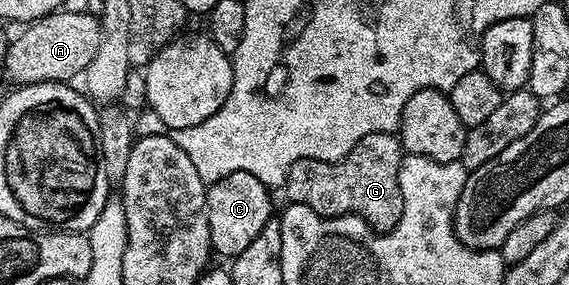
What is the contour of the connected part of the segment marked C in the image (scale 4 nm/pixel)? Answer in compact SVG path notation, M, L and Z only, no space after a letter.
M231 173L219 181L208 184L205 193L205 212L211 233L211 245L219 256L236 257L263 233L263 225L274 214L273 203L269 200L270 188L259 181L259 177L251 177L251 173Z

